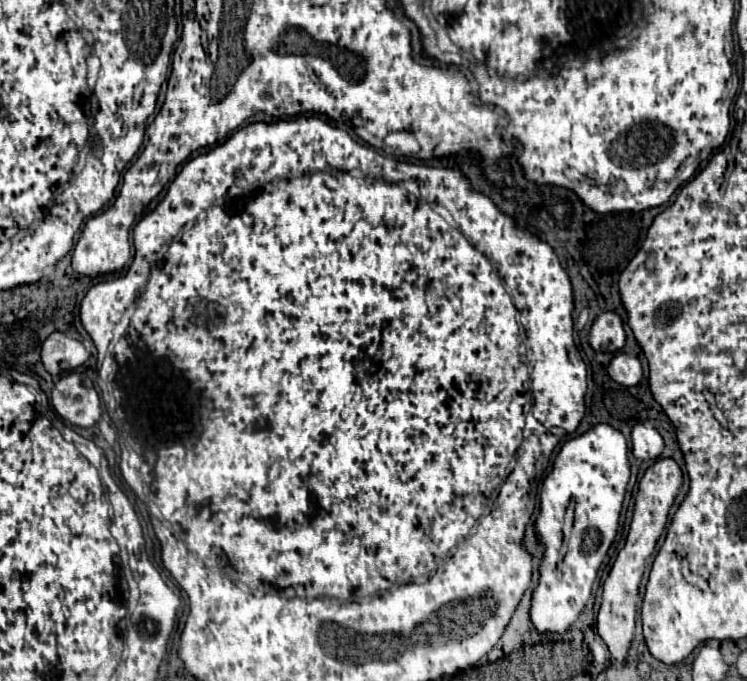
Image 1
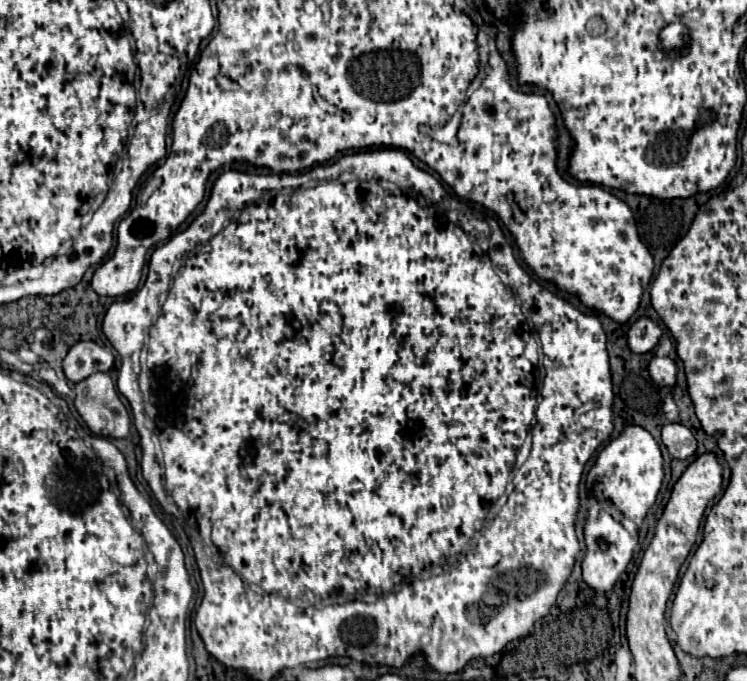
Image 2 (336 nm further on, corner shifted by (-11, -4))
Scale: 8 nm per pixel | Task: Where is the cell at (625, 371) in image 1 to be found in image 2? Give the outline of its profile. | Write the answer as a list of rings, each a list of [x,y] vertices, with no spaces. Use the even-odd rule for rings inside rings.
[[[654,357],[648,365],[648,373],[660,387],[672,387],[676,383],[676,363],[670,357]]]

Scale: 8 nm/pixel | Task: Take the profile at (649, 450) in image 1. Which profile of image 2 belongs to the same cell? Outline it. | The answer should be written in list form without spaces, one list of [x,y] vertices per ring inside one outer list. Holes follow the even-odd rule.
[[[666,423],[662,427],[662,443],[674,459],[686,459],[696,451],[696,439],[692,431],[680,423]]]

